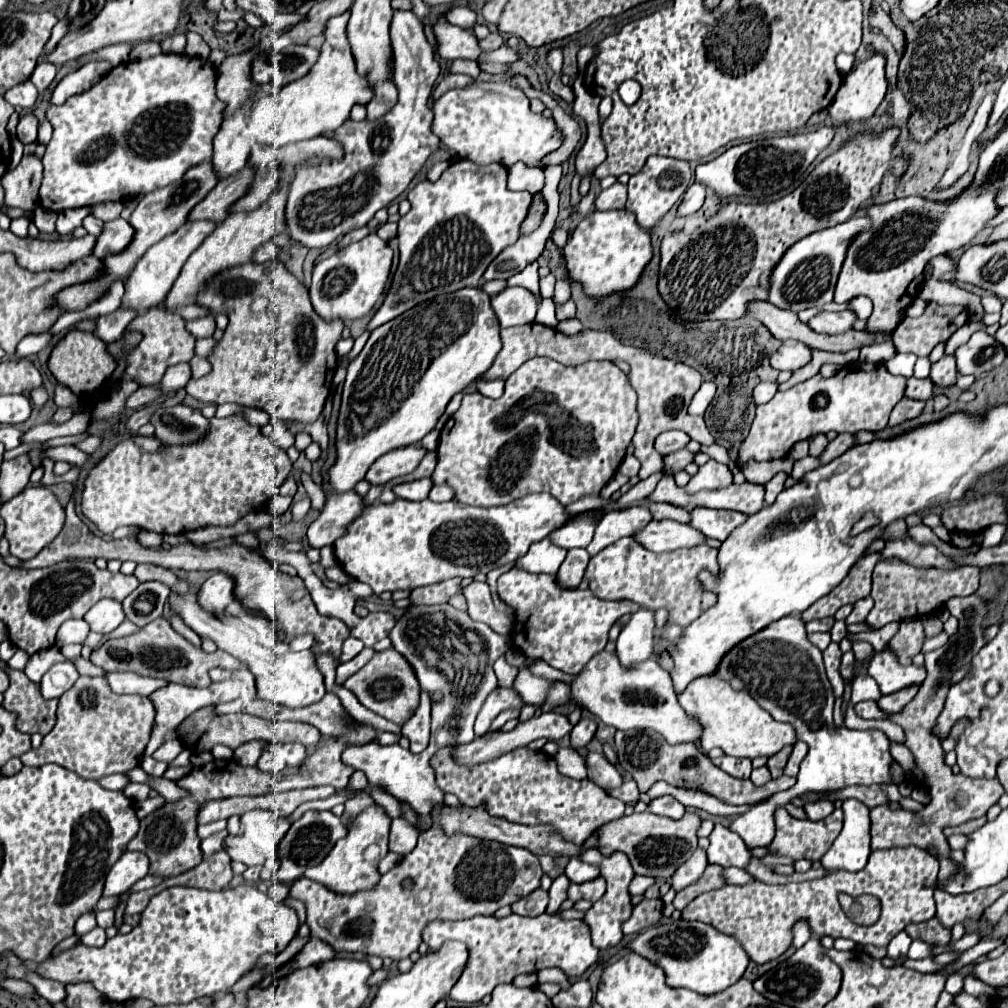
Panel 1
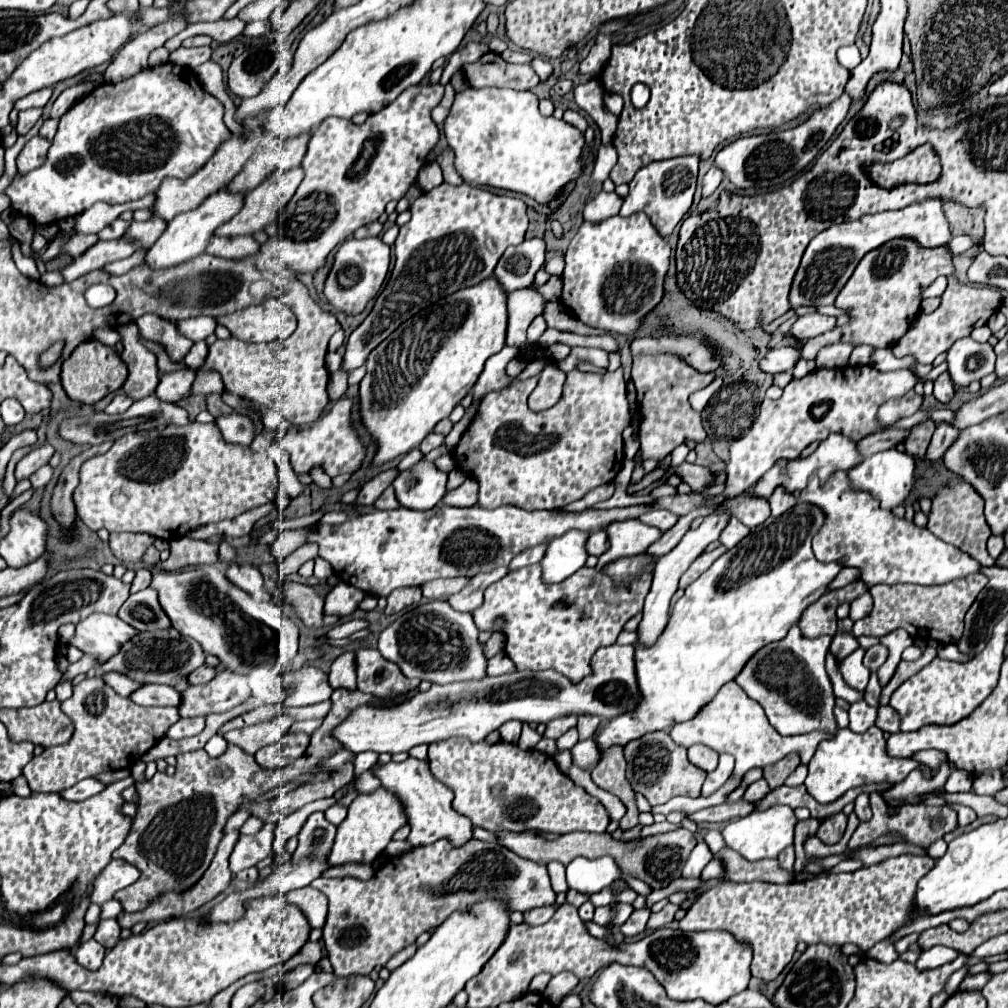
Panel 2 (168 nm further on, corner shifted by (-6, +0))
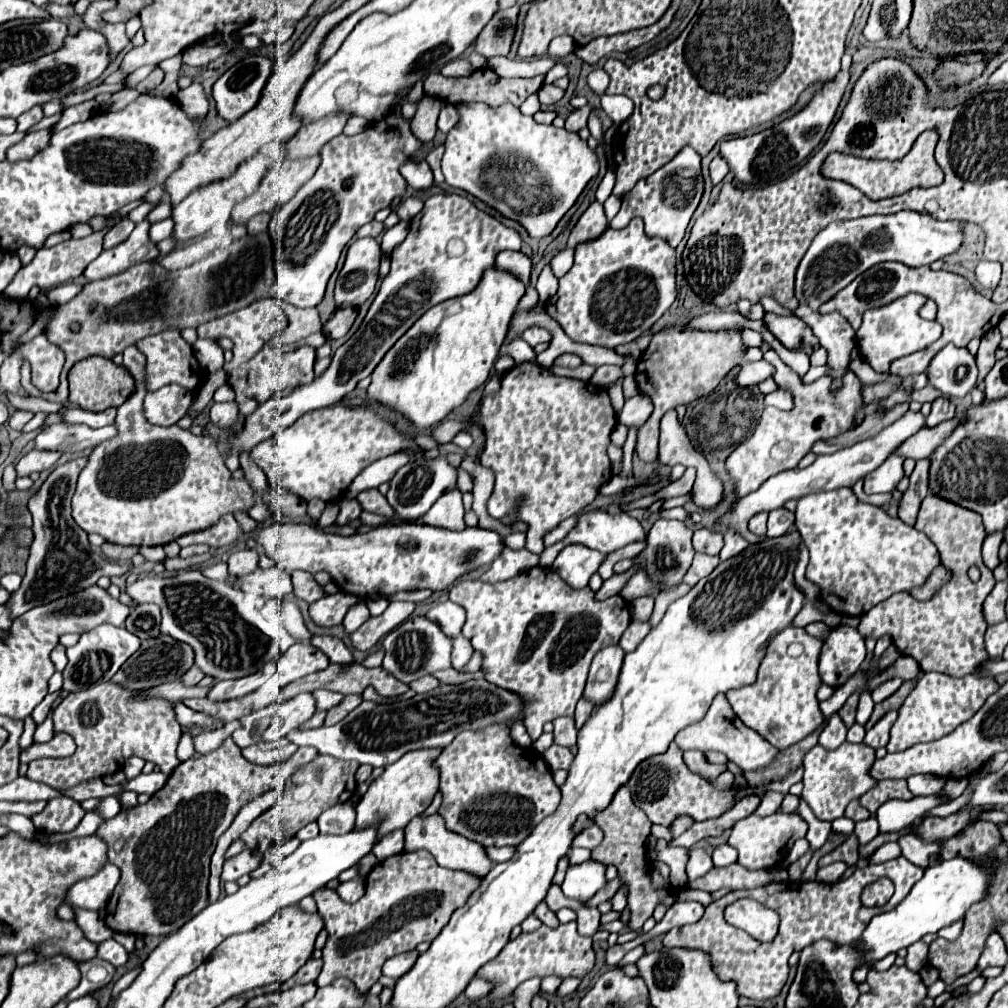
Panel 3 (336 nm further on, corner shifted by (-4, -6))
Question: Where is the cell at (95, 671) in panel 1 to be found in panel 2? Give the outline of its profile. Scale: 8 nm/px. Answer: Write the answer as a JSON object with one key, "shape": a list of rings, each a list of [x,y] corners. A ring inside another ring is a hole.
{"shape":[[[106,672],[106,674],[102,674],[102,680],[104,680],[106,684],[110,684],[120,696],[128,696],[130,690],[136,690],[136,688],[140,686],[138,682],[130,680],[130,678],[124,676],[124,674],[118,674],[118,672]]]}

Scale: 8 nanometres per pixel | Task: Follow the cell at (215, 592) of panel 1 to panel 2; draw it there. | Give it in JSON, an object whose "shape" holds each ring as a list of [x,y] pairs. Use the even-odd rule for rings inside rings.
{"shape":[[[230,564],[226,570],[226,578],[234,582],[240,590],[250,592],[250,596],[258,596],[264,592],[264,578],[258,568],[252,564]]]}

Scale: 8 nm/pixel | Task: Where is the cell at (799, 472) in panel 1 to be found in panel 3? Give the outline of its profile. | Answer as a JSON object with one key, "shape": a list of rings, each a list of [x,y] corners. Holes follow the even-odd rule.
{"shape":[[[850,488],[804,496],[798,500],[798,508],[794,514],[796,514],[796,530],[800,532],[804,544],[810,550],[810,564],[806,568],[806,578],[810,582],[816,582],[816,586],[820,588],[822,602],[828,604],[828,608],[832,606],[836,614],[864,616],[864,612],[868,612],[882,600],[888,600],[892,594],[922,586],[928,574],[940,564],[936,546],[928,540],[928,536],[918,532],[914,526],[904,524],[900,518],[888,516],[882,508],[860,502]]]}

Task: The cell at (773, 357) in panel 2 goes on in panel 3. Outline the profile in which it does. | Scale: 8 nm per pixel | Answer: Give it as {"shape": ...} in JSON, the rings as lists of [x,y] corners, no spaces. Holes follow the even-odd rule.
{"shape":[[[760,360],[760,362],[744,362],[742,368],[738,370],[738,374],[734,376],[734,382],[738,386],[754,386],[754,384],[760,384],[762,380],[770,378],[774,372],[772,364]]]}

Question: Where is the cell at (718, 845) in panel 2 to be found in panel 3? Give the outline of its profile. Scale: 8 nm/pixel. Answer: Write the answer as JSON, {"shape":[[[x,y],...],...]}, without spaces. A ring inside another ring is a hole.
{"shape":[[[722,844],[722,846],[718,846],[718,848],[714,850],[712,860],[714,860],[714,866],[716,866],[716,868],[726,868],[728,864],[734,864],[734,862],[738,860],[738,856],[736,856],[736,850],[734,850],[732,846]]]}

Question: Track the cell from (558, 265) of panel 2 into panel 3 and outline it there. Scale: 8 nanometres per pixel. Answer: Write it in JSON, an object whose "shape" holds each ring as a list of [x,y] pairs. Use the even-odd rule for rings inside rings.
{"shape":[[[566,248],[560,254],[556,254],[552,258],[552,272],[556,278],[562,278],[570,268],[572,268],[572,258],[574,258],[574,250]]]}

